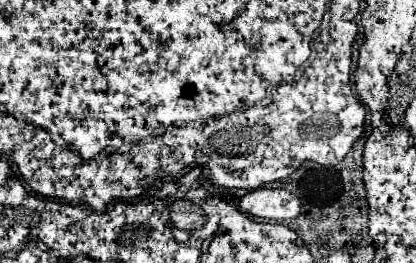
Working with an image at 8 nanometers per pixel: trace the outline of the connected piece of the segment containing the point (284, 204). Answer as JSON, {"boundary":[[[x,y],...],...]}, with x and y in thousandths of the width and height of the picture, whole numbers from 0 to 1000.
{"boundary":[[[620,715],[577,753],[591,814],[639,837],[702,837],[721,814],[721,783],[721,753],[683,715]]]}

